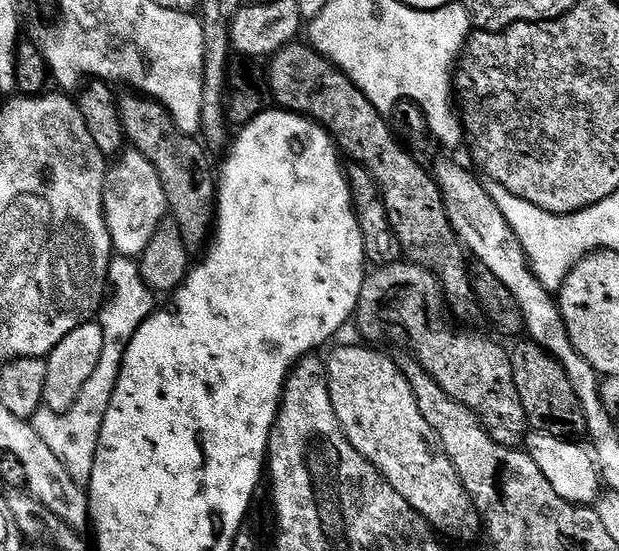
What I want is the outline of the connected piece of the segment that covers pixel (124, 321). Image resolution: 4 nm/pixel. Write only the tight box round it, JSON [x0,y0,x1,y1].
[30,256,157,488]

